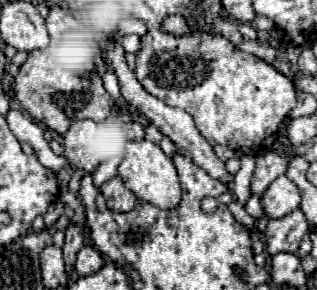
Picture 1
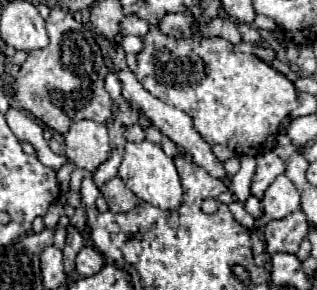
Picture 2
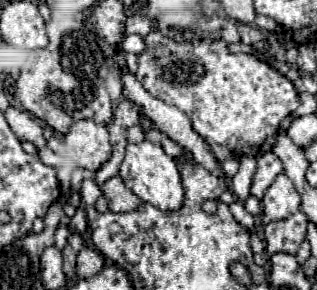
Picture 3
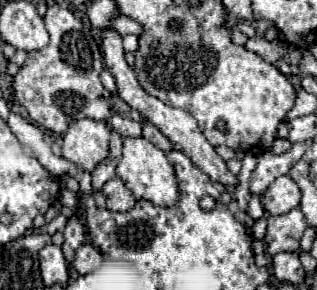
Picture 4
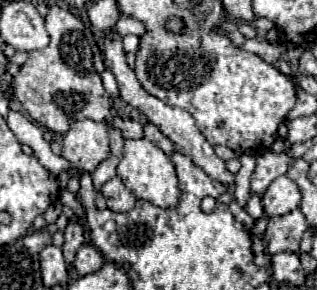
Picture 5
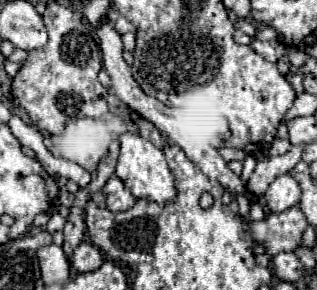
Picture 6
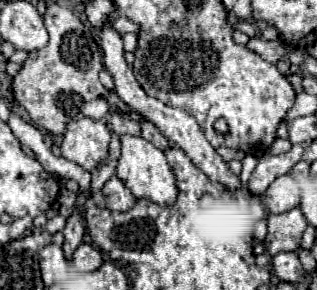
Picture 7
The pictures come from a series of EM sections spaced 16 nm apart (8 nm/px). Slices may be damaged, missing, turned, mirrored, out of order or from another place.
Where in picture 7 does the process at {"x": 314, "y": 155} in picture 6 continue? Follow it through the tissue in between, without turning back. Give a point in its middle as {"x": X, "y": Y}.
{"x": 316, "y": 151}

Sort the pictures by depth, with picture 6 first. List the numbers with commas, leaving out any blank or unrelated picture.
6, 7, 4, 5, 1, 2, 3

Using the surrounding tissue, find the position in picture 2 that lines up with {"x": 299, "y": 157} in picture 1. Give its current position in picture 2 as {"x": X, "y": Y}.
{"x": 299, "y": 157}

